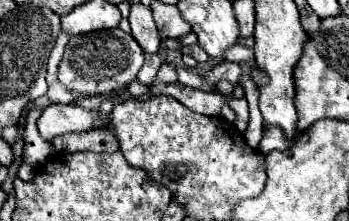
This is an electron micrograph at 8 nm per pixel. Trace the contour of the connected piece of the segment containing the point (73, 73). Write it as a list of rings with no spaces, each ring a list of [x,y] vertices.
[[[120,28],[98,30],[88,34],[72,36],[64,48],[62,62],[58,66],[58,80],[70,92],[78,94],[106,94],[118,92],[128,86],[128,82],[136,80],[138,70],[144,64],[144,52],[138,42]]]

